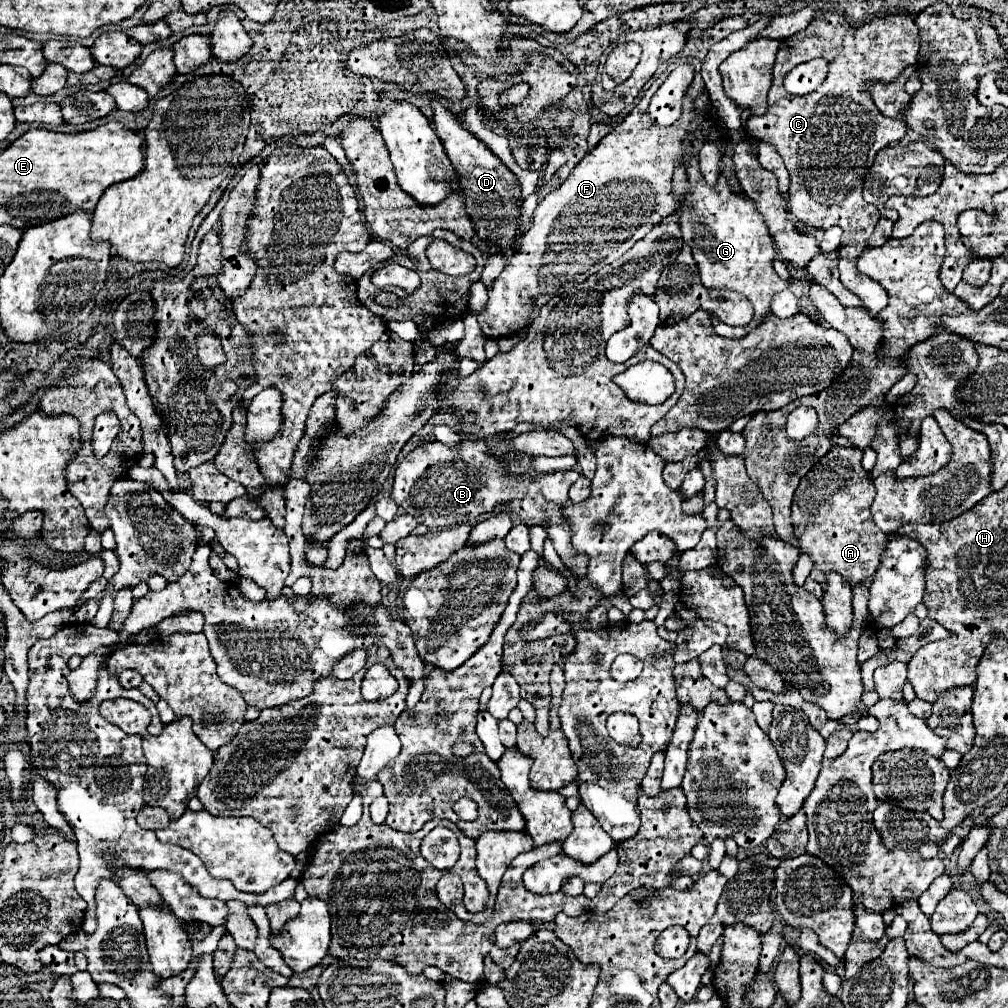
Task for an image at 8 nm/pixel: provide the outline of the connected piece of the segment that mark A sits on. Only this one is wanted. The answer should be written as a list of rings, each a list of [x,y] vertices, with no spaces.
[[[833,447],[827,455],[823,455],[817,465],[801,479],[791,507],[791,523],[795,527],[795,535],[799,537],[799,551],[809,553],[813,557],[813,571],[811,579],[825,585],[827,573],[835,571],[843,575],[849,585],[865,583],[865,579],[873,577],[875,569],[879,567],[879,553],[883,553],[883,545],[887,543],[887,535],[879,531],[871,519],[871,503],[875,499],[875,485],[869,479],[869,473],[861,465],[863,451],[855,447]]]

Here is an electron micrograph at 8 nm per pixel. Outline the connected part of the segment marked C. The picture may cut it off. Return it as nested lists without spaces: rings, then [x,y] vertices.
[[[819,11],[817,17],[803,31],[795,33],[795,37],[813,37],[805,45],[807,57],[803,55],[797,61],[805,63],[809,59],[815,59],[811,57],[815,55],[811,43],[815,41],[817,47],[823,47],[821,57],[829,61],[829,75],[823,85],[813,93],[807,93],[803,97],[791,97],[783,89],[783,77],[791,69],[791,65],[787,65],[787,61],[775,61],[773,85],[769,89],[769,109],[765,115],[753,115],[747,129],[751,129],[757,139],[775,145],[775,149],[781,153],[785,167],[791,175],[789,211],[793,219],[813,225],[817,229],[829,229],[833,225],[839,225],[843,233],[857,235],[857,247],[839,249],[841,283],[851,293],[855,293],[861,299],[861,305],[869,309],[869,313],[875,317],[887,307],[889,293],[881,285],[877,285],[877,281],[871,281],[869,277],[863,277],[859,273],[857,259],[867,249],[867,239],[873,235],[873,229],[881,215],[875,205],[863,199],[861,187],[877,151],[903,139],[907,131],[905,113],[910,104],[901,111],[901,117],[889,119],[879,113],[865,89],[865,83],[877,79],[889,81],[891,77],[897,77],[897,73],[901,73],[905,65],[915,63],[919,37],[913,25],[913,17],[909,17],[909,13],[873,19],[859,29],[847,29],[847,25],[849,23],[843,15],[835,11]]]

